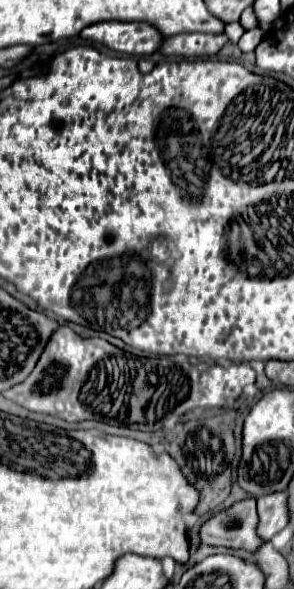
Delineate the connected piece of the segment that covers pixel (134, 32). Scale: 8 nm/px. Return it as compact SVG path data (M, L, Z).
M97 22L85 28L81 38L135 56L153 54L161 44L161 34L145 22Z

